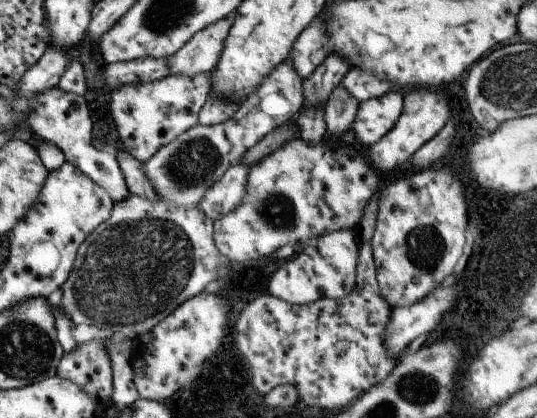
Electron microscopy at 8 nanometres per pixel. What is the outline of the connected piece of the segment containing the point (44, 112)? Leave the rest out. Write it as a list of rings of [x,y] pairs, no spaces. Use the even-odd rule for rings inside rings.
[[[58,87],[49,89],[32,102],[28,122],[32,133],[39,135],[45,142],[54,144],[64,153],[66,162],[74,164],[84,175],[97,183],[114,203],[130,197],[113,150],[98,151],[92,145],[92,122],[83,96],[66,93]]]

